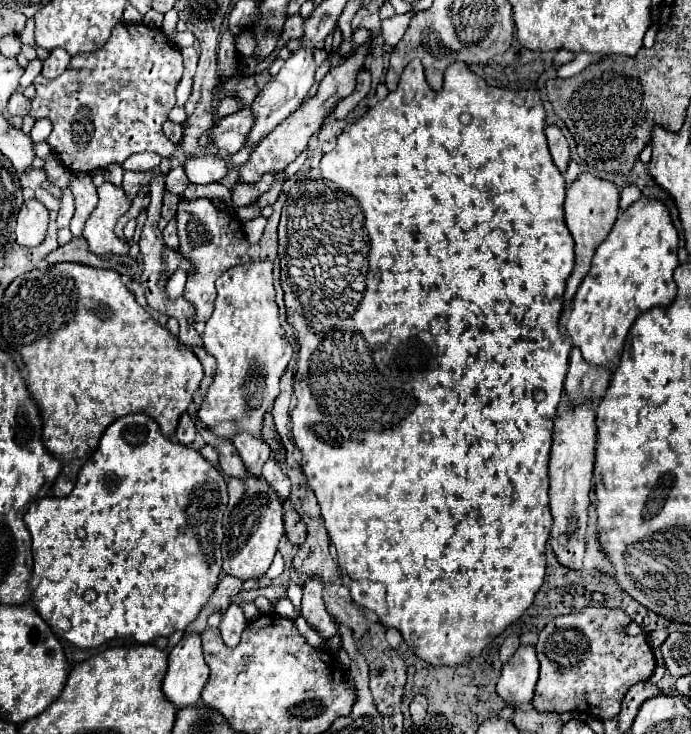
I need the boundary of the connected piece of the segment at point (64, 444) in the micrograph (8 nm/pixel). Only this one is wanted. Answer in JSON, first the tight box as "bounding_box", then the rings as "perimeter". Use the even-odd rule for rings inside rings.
{"bounding_box":[2,263,202,497],"perimeter":[[[56,263],[42,275],[28,271],[16,277],[2,299],[2,339],[20,353],[28,377],[26,387],[40,409],[42,443],[62,461],[62,471],[52,487],[56,497],[64,497],[74,489],[76,477],[104,429],[120,415],[146,413],[160,425],[164,437],[172,437],[180,415],[188,409],[202,381],[202,365],[198,357],[178,343],[160,323],[148,323],[148,313],[126,289],[120,273],[112,269],[96,269],[82,263]]]}

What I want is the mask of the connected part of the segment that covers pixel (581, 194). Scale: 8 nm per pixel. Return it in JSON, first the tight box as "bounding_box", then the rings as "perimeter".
{"bounding_box":[564,173,620,309],"perimeter":[[[580,173],[578,179],[568,187],[564,213],[566,213],[566,225],[574,237],[574,243],[576,243],[576,267],[574,267],[574,271],[568,279],[568,285],[566,285],[566,295],[564,295],[566,309],[570,307],[570,301],[572,301],[580,281],[584,279],[584,275],[590,269],[590,261],[594,257],[594,251],[608,237],[608,233],[610,233],[610,229],[612,229],[612,225],[620,213],[618,199],[620,199],[618,187],[612,181],[594,177],[592,173]]]}

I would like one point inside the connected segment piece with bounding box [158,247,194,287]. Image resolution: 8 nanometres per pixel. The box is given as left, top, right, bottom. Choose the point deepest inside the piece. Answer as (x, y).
(173, 260)

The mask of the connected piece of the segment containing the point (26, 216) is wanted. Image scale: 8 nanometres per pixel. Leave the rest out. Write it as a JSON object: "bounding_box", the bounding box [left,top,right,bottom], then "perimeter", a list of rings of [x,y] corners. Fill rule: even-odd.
{"bounding_box":[16,201,48,247],"perimeter":[[[24,201],[16,219],[16,243],[22,247],[36,247],[44,241],[48,229],[48,209],[36,201]]]}

